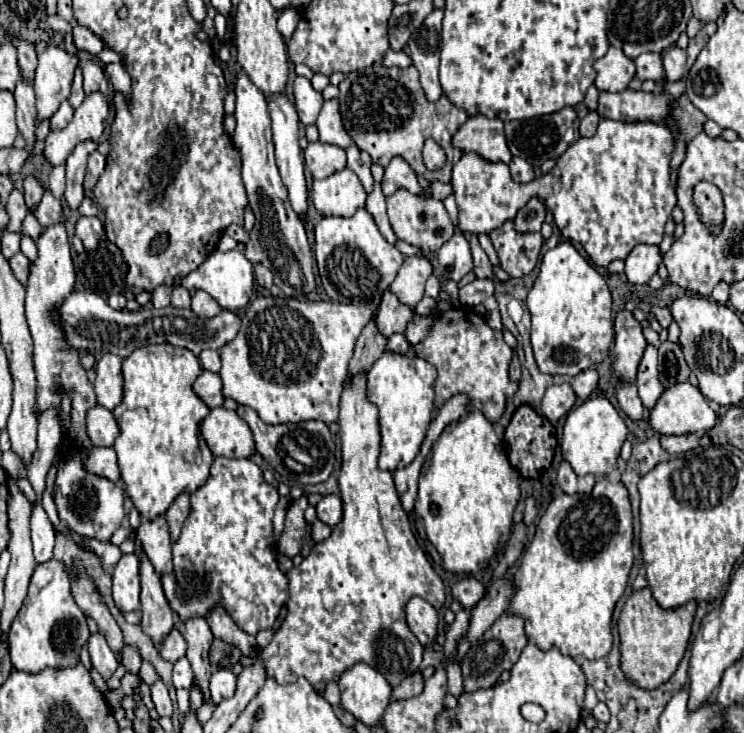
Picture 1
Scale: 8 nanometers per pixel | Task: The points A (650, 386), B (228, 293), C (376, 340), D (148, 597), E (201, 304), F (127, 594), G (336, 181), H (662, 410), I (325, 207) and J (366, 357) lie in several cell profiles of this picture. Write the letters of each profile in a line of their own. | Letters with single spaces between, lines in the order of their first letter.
A
B
C J
D
E
F
G I
H

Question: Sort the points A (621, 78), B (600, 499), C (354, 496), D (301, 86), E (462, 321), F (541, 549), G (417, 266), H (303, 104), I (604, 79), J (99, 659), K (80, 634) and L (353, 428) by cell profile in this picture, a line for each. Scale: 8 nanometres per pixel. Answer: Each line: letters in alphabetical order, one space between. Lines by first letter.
A I
B F
C L
D H
E
G
J
K

